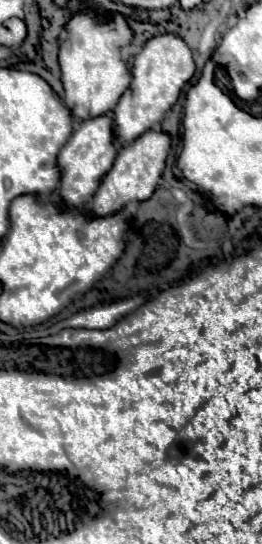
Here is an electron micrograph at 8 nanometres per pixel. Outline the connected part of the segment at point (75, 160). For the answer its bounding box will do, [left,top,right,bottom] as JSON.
[59,115,117,209]

